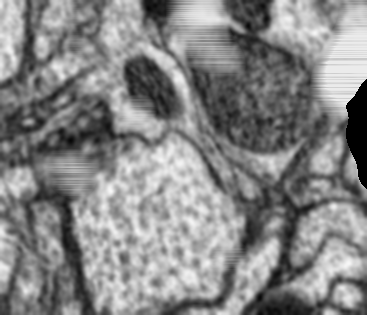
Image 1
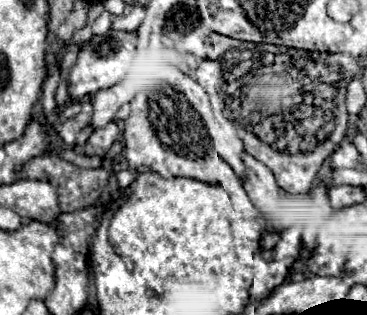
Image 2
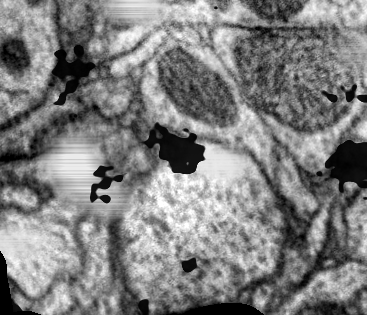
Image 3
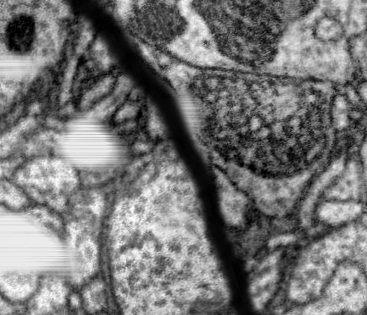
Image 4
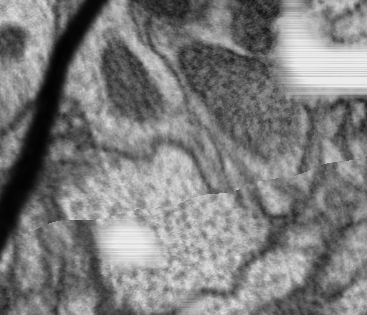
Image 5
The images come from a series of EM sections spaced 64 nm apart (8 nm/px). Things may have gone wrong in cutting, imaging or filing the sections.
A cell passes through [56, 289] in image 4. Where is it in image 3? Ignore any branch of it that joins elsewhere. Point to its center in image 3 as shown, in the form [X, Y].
[60, 301]

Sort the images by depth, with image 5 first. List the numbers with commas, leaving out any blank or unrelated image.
5, 1, 4, 2, 3

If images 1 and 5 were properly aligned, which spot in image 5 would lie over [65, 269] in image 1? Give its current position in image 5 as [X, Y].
[74, 263]

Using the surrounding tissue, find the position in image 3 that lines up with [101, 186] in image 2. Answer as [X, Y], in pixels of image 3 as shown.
[126, 148]

